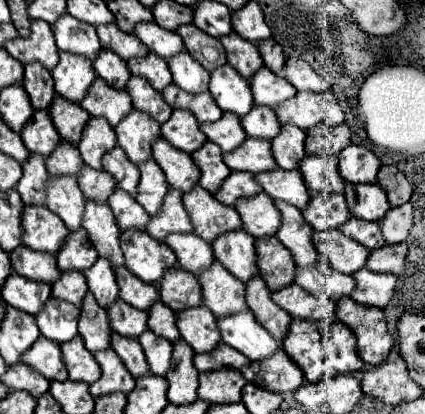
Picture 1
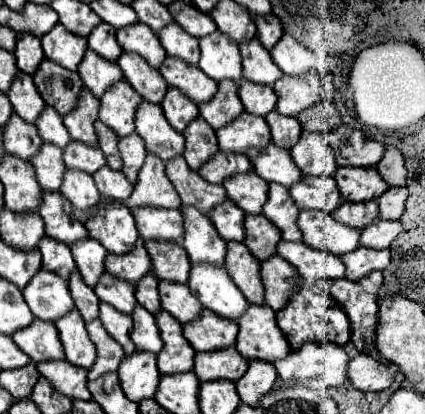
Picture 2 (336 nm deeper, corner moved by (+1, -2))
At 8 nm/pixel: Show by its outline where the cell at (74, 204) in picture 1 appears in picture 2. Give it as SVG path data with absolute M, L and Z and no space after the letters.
M44 142L38 150L38 154L34 156L34 160L30 160L32 166L36 168L36 178L42 190L60 190L62 186L62 176L64 176L64 162L62 162L62 148Z

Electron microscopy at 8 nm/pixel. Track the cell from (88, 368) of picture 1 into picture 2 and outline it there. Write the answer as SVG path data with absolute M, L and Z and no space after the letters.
M76 308L70 310L66 316L56 320L56 328L58 328L60 340L64 344L66 360L70 360L74 366L90 368L94 364L96 350L88 338L88 332L86 332L80 312Z

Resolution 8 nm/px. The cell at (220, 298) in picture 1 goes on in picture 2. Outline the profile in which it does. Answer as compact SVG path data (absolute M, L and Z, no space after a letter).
M194 206L180 208L184 216L184 236L182 246L186 248L190 262L210 262L210 264L224 264L226 256L226 242L214 230L214 224L208 216L194 210Z

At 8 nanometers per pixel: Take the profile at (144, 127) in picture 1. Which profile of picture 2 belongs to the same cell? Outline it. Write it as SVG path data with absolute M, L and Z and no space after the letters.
M122 78L120 82L114 82L106 94L102 94L98 118L118 136L128 136L134 132L134 114L140 102L142 96L130 86L126 78Z

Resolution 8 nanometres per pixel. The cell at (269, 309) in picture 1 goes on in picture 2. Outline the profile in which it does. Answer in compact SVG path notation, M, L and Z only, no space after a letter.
M230 242L226 252L226 270L240 292L252 304L264 304L264 286L260 282L260 262L246 250L244 242Z

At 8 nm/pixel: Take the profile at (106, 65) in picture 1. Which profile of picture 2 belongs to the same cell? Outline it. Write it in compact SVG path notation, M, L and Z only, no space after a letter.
M100 22L88 36L88 48L94 50L96 54L100 54L106 60L116 60L122 54L122 48L116 42L116 30L106 24Z

